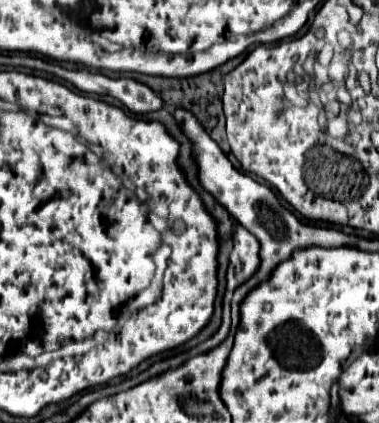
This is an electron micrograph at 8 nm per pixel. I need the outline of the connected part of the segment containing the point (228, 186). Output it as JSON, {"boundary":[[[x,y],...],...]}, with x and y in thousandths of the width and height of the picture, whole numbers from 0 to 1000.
{"boundary":[[[467,253],[462,262],[462,281],[472,291],[483,291],[483,310],[488,319],[499,319],[499,329],[509,333],[509,362],[525,390],[525,423],[530,437],[588,485],[599,489],[599,499],[631,522],[631,532],[641,532],[652,546],[662,546],[683,574],[689,574],[689,631],[683,645],[673,645],[678,669],[694,669],[715,655],[715,636],[726,636],[736,622],[757,617],[773,593],[784,589],[805,589],[815,579],[842,579],[842,584],[937,584],[937,556],[916,556],[900,551],[889,541],[858,541],[858,537],[826,537],[826,532],[805,532],[794,527],[763,494],[752,494],[736,470],[726,466],[726,456],[678,433],[673,423],[662,423],[646,409],[631,409],[609,381],[599,376],[599,366],[583,357],[583,348],[546,319],[546,310],[536,305],[536,296],[520,286],[520,277],[483,253]]]}

